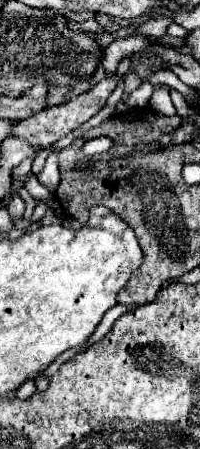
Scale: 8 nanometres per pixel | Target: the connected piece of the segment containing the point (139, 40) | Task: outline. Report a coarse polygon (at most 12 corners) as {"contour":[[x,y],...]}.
{"contour":[[124,37],[106,49],[104,71],[114,73],[126,55],[152,49],[144,37]]}

